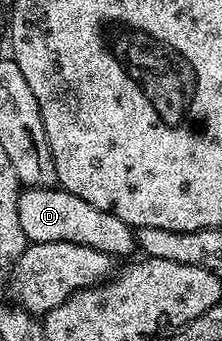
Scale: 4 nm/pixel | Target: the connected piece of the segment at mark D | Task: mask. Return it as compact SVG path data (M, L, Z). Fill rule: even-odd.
M30 187L20 192L18 201L18 218L22 220L22 233L26 233L29 244L40 242L74 242L78 245L89 246L91 249L101 250L111 257L128 255L137 250L137 240L133 228L126 225L126 221L118 221L110 213L102 209L94 209L90 201L82 201L82 197L74 197L74 193L55 187Z

